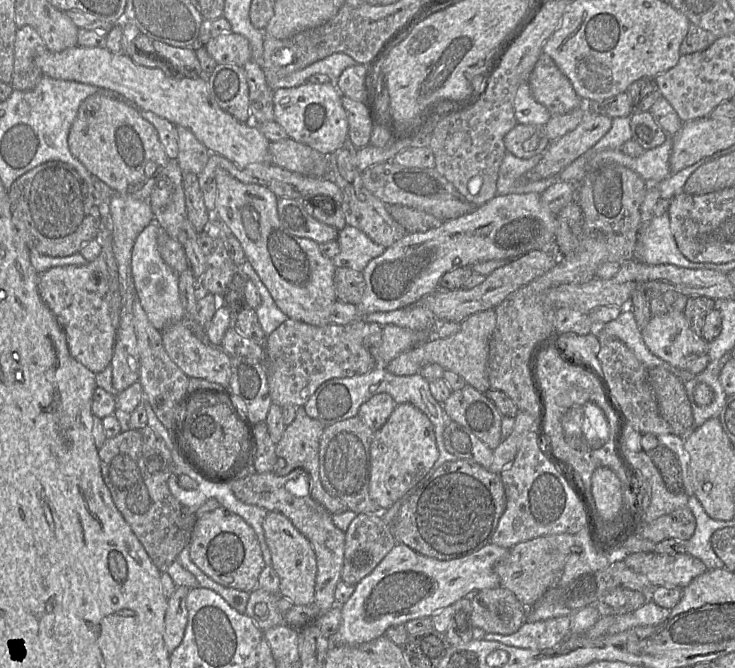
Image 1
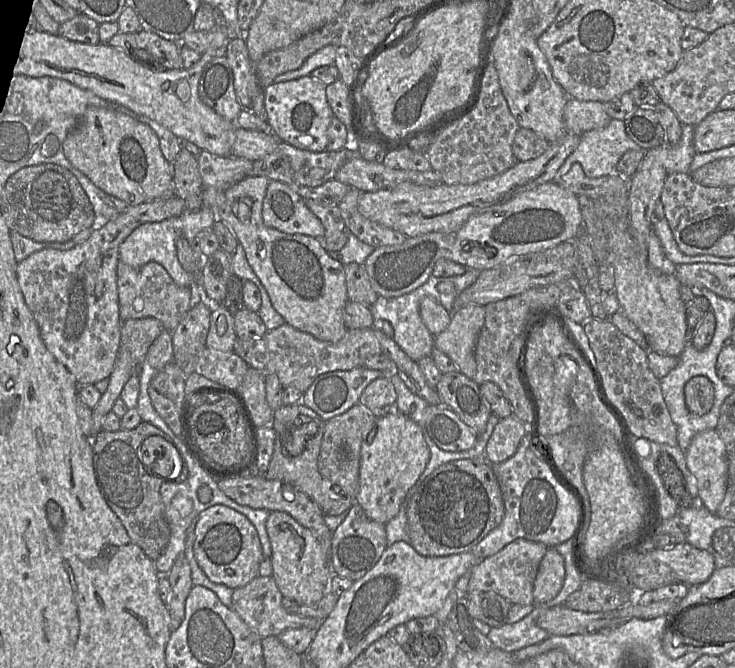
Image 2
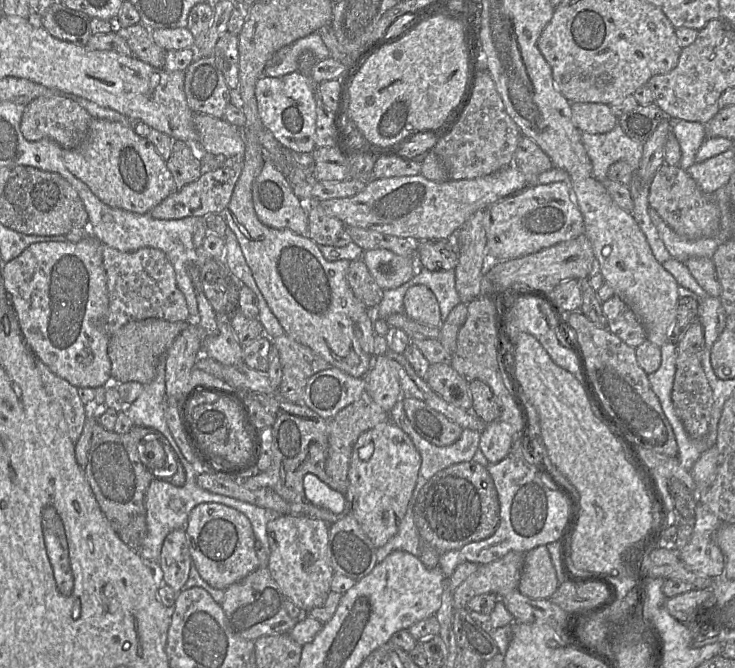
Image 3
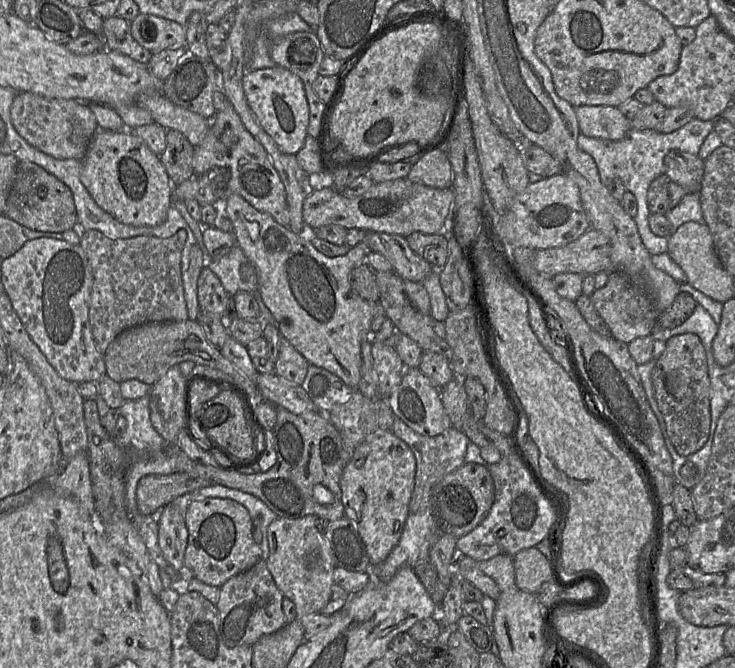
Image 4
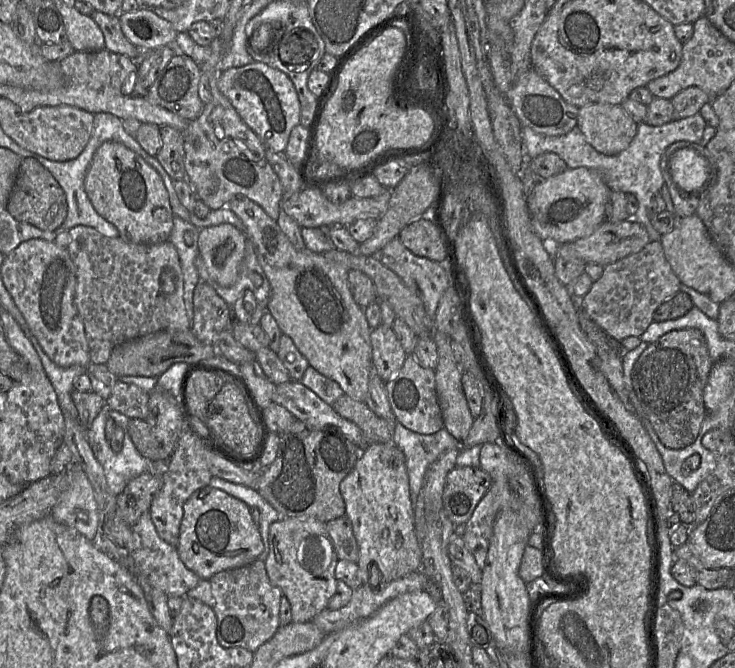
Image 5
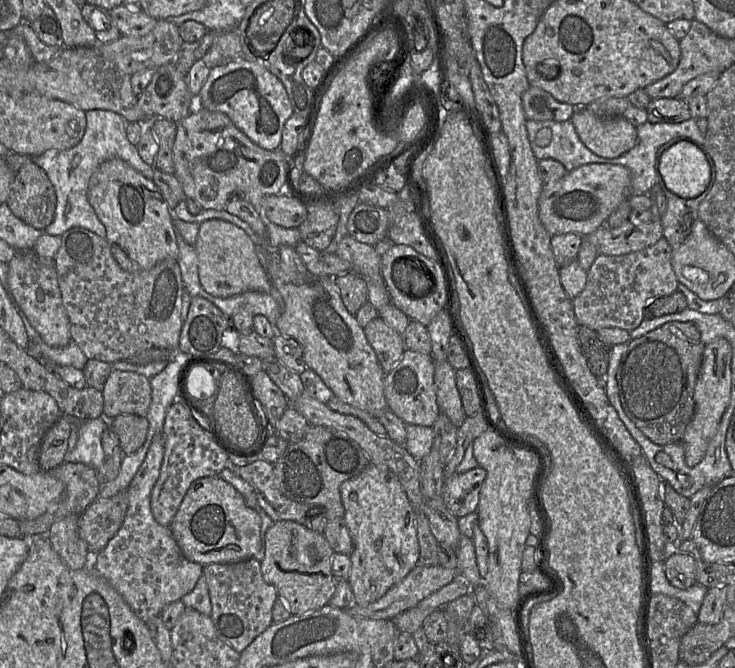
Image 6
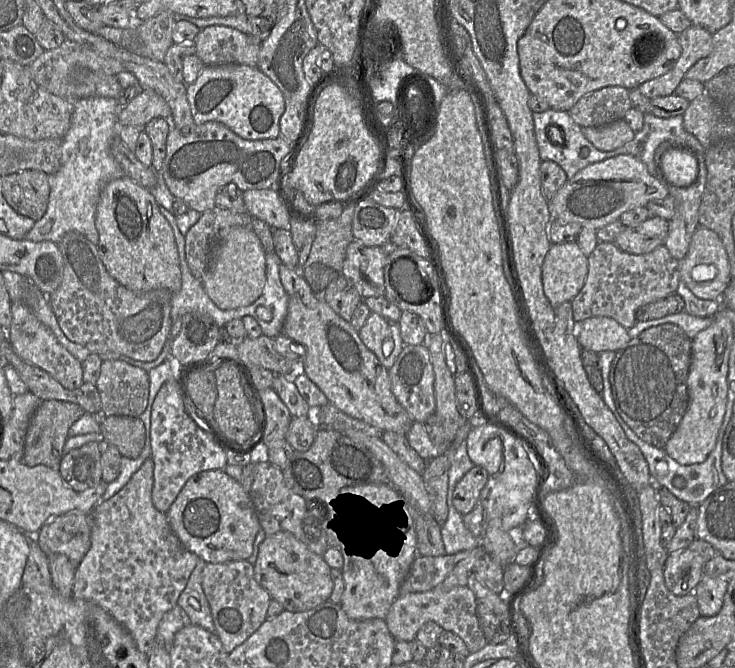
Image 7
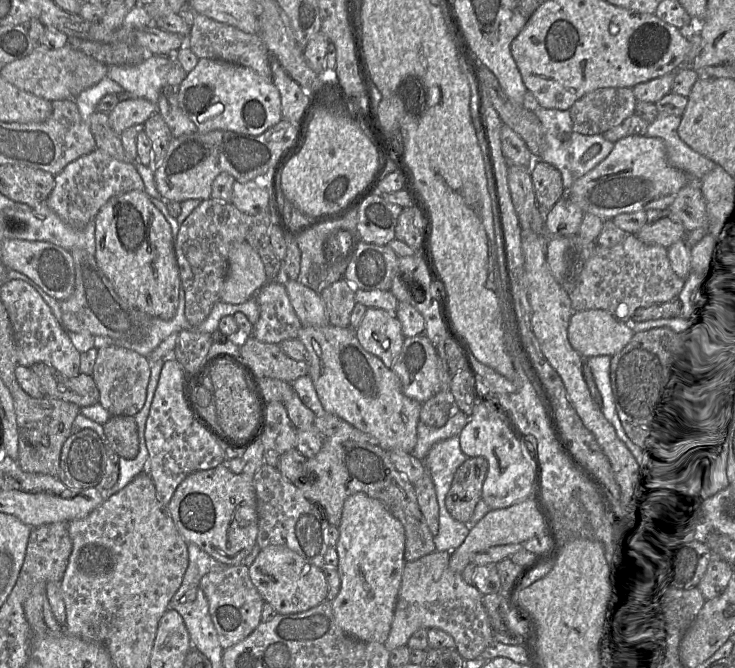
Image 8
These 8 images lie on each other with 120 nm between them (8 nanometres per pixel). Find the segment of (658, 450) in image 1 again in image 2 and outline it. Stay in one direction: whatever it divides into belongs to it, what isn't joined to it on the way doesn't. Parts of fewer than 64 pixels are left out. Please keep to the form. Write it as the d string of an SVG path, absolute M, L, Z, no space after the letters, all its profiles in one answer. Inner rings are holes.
M661 453L655 460L655 468L664 485L677 502L679 509L690 508L695 505L695 500L689 493L686 481L675 460L667 453Z

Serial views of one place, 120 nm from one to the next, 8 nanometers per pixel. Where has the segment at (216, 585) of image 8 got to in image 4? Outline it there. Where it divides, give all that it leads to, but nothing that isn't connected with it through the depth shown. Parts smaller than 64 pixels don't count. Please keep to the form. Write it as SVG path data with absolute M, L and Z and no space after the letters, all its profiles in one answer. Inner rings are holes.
M264 560L228 579L220 586L219 591L216 607L219 612L220 634L228 648L253 646L261 637L279 631L285 626L282 608L284 596L276 586Z

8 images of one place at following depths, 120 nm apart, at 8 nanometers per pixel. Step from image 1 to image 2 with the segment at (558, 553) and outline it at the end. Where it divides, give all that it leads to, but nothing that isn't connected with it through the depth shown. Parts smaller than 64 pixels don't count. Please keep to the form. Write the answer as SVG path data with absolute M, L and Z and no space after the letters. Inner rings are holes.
M518 538L507 544L496 554L483 559L469 574L467 594L475 591L496 592L512 604L532 605L533 586L539 564L549 549L541 542Z

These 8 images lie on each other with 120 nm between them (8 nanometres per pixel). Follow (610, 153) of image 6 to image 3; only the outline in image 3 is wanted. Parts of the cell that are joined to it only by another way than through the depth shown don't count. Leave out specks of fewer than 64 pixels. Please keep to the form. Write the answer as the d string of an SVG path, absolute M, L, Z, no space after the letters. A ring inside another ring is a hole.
M571 103L572 121L581 131L590 134L602 134L613 130L619 118L604 103Z

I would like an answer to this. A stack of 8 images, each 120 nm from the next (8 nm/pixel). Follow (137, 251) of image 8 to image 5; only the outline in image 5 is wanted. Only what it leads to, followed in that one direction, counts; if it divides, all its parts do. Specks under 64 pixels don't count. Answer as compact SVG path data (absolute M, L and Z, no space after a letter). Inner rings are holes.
M106 141L98 147L84 179L84 190L95 211L116 227L123 241L134 244L168 241L173 228L173 213L162 178L125 145Z

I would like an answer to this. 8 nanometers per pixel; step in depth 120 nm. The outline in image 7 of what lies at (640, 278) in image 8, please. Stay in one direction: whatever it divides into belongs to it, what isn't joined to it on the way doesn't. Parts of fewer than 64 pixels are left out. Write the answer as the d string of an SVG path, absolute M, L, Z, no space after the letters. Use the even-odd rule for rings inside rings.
M599 242L587 258L588 273L584 286L571 301L576 322L591 317L610 317L626 329L630 329L637 322L636 312L641 306L676 293L681 281L679 262L671 256L665 245L661 245L647 254L630 254L622 251L614 242Z

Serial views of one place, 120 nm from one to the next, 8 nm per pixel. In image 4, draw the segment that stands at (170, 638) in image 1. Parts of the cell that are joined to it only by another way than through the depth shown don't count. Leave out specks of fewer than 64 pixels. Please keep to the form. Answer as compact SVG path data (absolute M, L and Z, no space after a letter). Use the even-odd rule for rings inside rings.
M195 492L177 497L157 514L158 547L161 557L178 573L185 572L184 555L188 542L185 514L192 502L193 494Z

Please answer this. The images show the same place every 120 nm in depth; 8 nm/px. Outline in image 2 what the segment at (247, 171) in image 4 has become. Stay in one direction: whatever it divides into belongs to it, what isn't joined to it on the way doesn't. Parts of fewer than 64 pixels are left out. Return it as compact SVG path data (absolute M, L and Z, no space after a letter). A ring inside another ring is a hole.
M270 180L262 205L263 223L287 234L324 239L324 227L288 184Z

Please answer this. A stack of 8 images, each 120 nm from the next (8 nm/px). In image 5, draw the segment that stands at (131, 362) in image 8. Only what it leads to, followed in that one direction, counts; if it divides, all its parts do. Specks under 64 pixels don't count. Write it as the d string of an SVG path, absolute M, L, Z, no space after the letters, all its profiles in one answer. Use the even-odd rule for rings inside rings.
M117 380L105 405L130 419L145 420L148 414L149 393L134 384Z

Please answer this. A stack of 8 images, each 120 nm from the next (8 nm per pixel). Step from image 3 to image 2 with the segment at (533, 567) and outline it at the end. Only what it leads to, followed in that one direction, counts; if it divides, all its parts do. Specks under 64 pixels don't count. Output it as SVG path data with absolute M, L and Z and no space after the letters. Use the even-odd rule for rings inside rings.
M554 547L543 556L533 586L533 604L544 604L557 596L565 578L563 557Z

